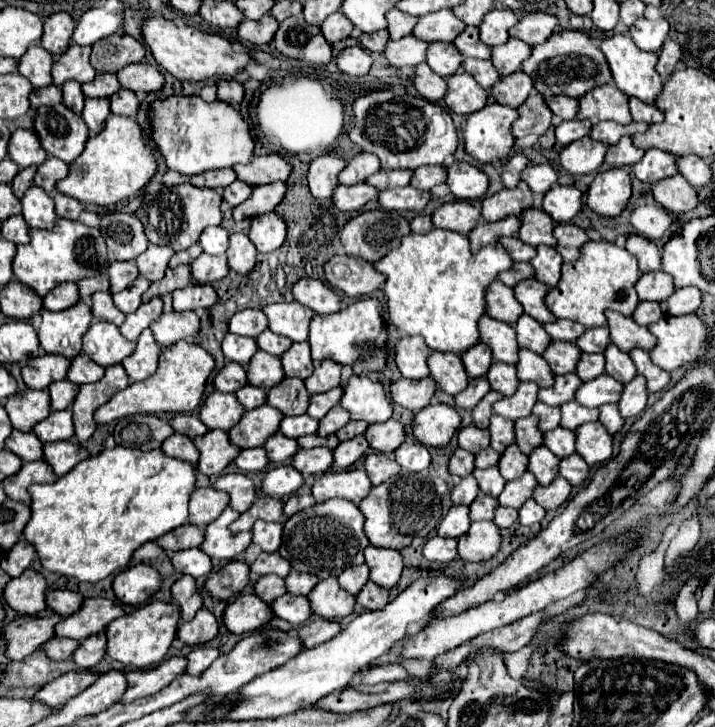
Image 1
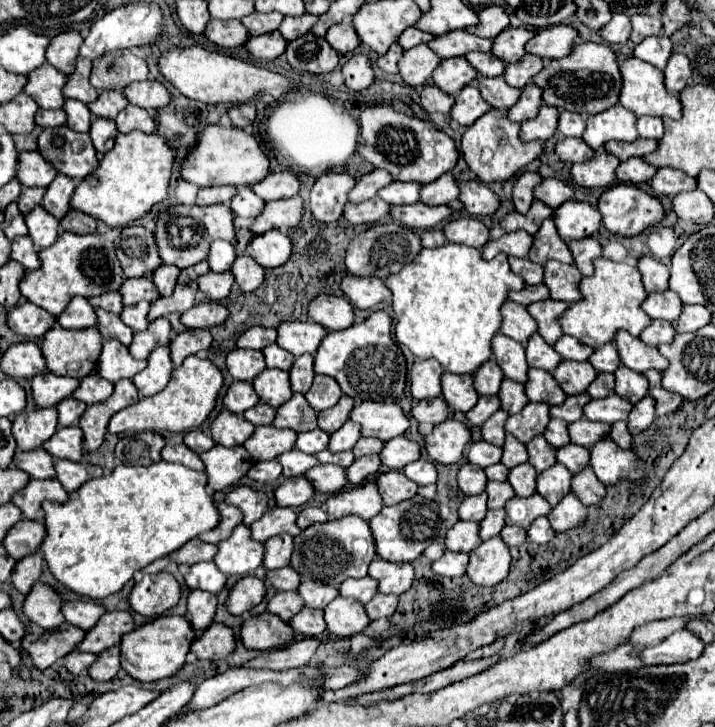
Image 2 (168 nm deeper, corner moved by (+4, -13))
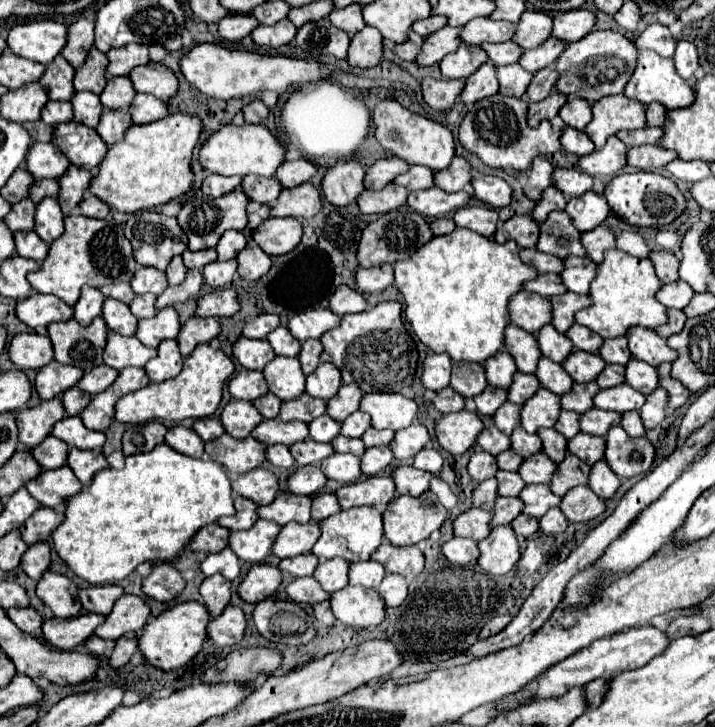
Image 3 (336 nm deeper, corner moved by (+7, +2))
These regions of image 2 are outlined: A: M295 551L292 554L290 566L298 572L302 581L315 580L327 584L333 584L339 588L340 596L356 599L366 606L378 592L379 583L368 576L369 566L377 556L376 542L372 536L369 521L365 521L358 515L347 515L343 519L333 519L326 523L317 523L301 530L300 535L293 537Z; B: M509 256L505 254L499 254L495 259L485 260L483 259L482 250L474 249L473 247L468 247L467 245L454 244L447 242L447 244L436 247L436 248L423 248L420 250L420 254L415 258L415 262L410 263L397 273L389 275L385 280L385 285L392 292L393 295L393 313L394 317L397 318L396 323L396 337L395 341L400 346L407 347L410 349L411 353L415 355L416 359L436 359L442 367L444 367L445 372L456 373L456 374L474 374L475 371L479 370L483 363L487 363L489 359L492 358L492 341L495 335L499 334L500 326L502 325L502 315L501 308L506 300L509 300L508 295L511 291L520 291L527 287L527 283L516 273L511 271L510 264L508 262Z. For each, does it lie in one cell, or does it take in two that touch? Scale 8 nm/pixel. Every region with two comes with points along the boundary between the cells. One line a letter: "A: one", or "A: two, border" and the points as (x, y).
A: two, border (367, 576), (348, 577), (339, 587)
B: one

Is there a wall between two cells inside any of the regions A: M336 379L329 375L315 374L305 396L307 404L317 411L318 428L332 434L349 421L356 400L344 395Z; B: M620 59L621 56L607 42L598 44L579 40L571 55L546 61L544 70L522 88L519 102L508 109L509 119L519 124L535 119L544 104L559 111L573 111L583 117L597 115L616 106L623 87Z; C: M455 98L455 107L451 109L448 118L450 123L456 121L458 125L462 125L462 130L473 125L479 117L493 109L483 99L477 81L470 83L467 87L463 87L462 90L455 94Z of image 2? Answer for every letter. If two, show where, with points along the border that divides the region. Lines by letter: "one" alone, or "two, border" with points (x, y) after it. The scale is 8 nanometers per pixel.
A: two, border (343, 394), (332, 406), (317, 412)
B: two, border (531, 83), (533, 82), (541, 90), (544, 103)
C: one

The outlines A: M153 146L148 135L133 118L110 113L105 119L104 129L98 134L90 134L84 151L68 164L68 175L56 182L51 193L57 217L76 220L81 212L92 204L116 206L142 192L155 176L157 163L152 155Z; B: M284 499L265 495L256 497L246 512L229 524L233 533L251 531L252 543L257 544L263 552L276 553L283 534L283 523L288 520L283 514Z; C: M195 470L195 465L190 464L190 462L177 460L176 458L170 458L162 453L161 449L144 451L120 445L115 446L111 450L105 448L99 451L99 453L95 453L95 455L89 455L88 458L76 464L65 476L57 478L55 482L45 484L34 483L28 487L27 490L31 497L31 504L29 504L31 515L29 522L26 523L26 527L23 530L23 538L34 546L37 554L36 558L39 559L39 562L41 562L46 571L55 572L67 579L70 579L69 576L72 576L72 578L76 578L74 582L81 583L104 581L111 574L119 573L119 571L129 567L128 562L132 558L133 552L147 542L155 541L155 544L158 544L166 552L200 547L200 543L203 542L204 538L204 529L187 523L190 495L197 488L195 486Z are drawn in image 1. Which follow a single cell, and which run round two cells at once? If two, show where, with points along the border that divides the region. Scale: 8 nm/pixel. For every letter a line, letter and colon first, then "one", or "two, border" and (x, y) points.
A: two, border (55, 191), (60, 191), (65, 195), (74, 197), (87, 206)
B: two, border (282, 523), (259, 518), (252, 525), (251, 530)
C: two, border (186, 523), (184, 522), (176, 528), (170, 529), (155, 541)

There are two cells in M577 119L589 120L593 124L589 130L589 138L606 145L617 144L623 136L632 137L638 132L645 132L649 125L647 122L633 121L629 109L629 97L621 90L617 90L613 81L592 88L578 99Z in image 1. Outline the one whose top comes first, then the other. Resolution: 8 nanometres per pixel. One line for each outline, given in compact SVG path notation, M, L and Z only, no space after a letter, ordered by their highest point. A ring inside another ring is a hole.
M613 81L592 88L578 99L577 119L589 120L593 125L603 120L628 124L633 121L629 97L617 90Z
M603 120L592 125L589 130L589 138L600 141L606 145L617 144L623 136L632 137L638 132L645 132L648 123L643 121L632 121L628 124L617 124L608 120Z

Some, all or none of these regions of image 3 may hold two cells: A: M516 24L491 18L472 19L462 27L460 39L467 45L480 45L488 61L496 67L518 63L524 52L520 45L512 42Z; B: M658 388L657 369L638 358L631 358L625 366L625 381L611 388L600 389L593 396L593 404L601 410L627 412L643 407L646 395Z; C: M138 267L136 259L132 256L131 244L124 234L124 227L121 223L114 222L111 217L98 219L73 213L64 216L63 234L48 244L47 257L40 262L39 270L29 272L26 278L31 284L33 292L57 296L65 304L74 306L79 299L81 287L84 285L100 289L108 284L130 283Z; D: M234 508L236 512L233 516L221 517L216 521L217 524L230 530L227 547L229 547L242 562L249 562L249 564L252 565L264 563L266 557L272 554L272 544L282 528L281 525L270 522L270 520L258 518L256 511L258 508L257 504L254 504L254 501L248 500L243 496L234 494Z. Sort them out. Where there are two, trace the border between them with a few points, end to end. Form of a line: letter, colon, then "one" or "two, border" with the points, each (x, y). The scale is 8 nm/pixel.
A: two, border (511, 41), (483, 42), (480, 45)
B: two, border (624, 382), (627, 382), (645, 395)
C: one
D: two, border (258, 518), (246, 529), (230, 531)

